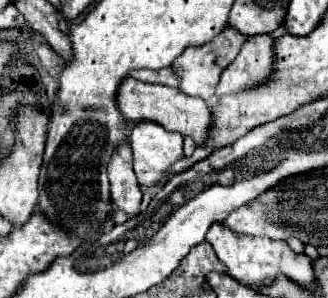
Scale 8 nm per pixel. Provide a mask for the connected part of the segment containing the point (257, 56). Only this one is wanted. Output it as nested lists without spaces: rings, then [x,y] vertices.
[[[269,34],[247,38],[241,52],[237,54],[237,58],[223,70],[215,94],[221,98],[221,96],[227,96],[227,94],[239,94],[243,90],[255,90],[255,86],[267,84],[271,74],[273,74],[273,64],[275,64],[273,62],[273,56],[275,56],[273,48],[275,48],[275,38],[269,36]]]

